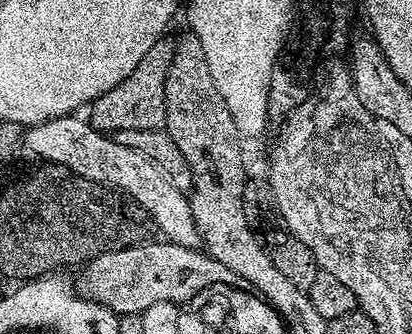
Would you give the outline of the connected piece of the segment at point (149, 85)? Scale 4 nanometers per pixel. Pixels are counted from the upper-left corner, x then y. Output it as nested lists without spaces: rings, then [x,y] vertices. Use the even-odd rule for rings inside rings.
[[[164,36],[145,52],[141,64],[117,84],[117,88],[109,88],[100,98],[90,103],[89,121],[94,130],[118,132],[121,130],[161,130],[166,127],[165,116],[165,80],[169,76],[169,68],[173,64],[175,42]]]

